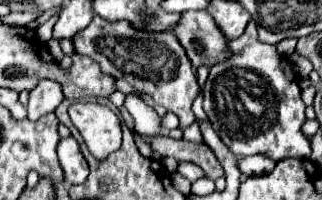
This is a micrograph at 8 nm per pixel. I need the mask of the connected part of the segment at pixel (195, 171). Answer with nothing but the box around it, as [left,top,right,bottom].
[173,161,203,183]

